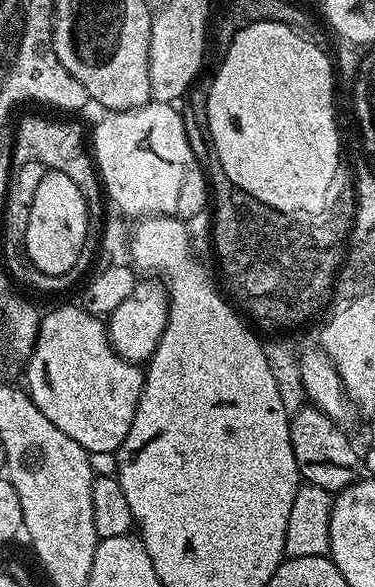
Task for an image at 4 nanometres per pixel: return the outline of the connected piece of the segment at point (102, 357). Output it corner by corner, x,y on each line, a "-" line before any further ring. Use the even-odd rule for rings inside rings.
78,303
63,304
52,312
44,311
39,321
35,349
26,357
25,364
25,391
31,395
37,410
41,410
57,430
65,430
65,434
69,434
69,438
73,438
73,442
80,444
88,454
118,453
125,442
125,434
129,434
129,426
133,426
133,414
137,414
145,372
140,365
115,353
107,337
107,325
100,317
86,312

